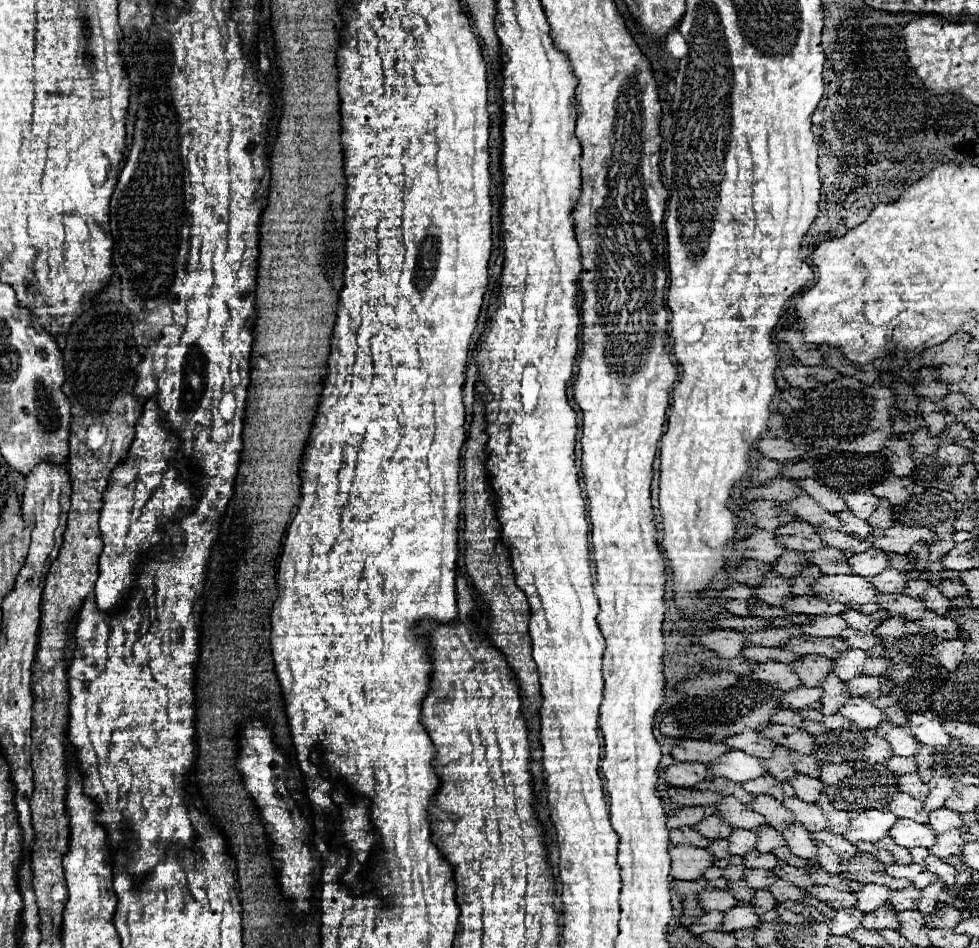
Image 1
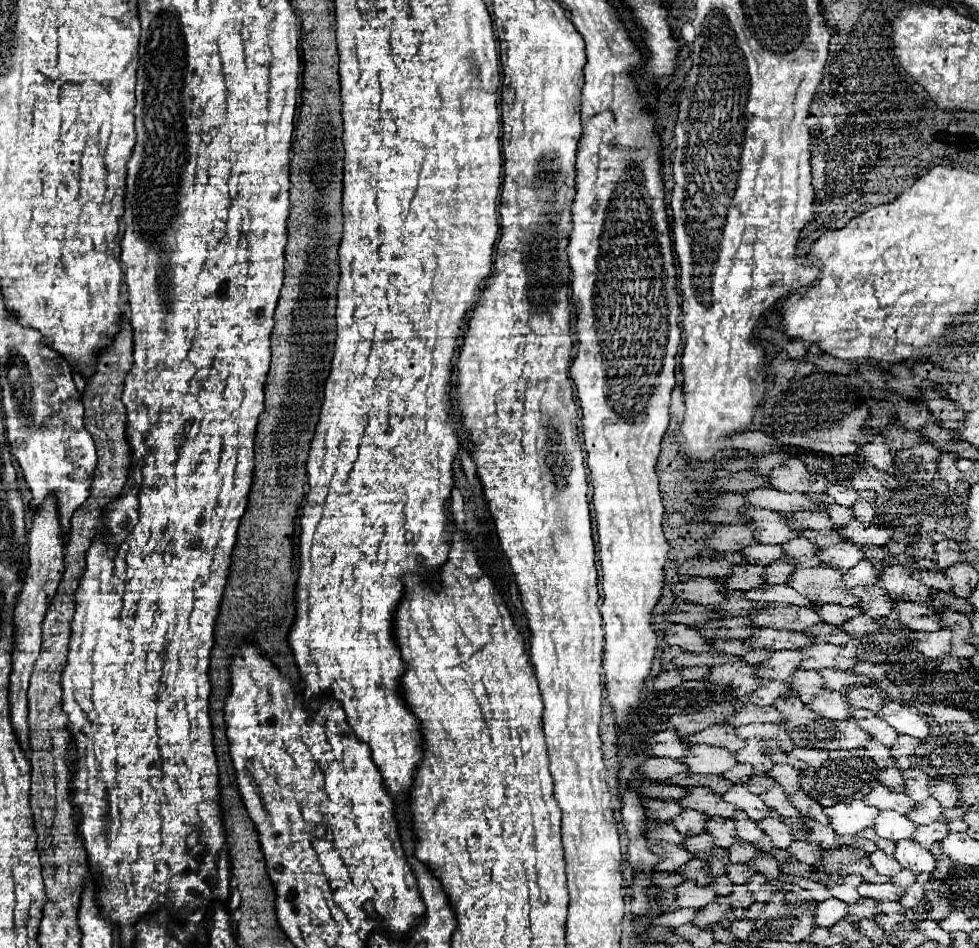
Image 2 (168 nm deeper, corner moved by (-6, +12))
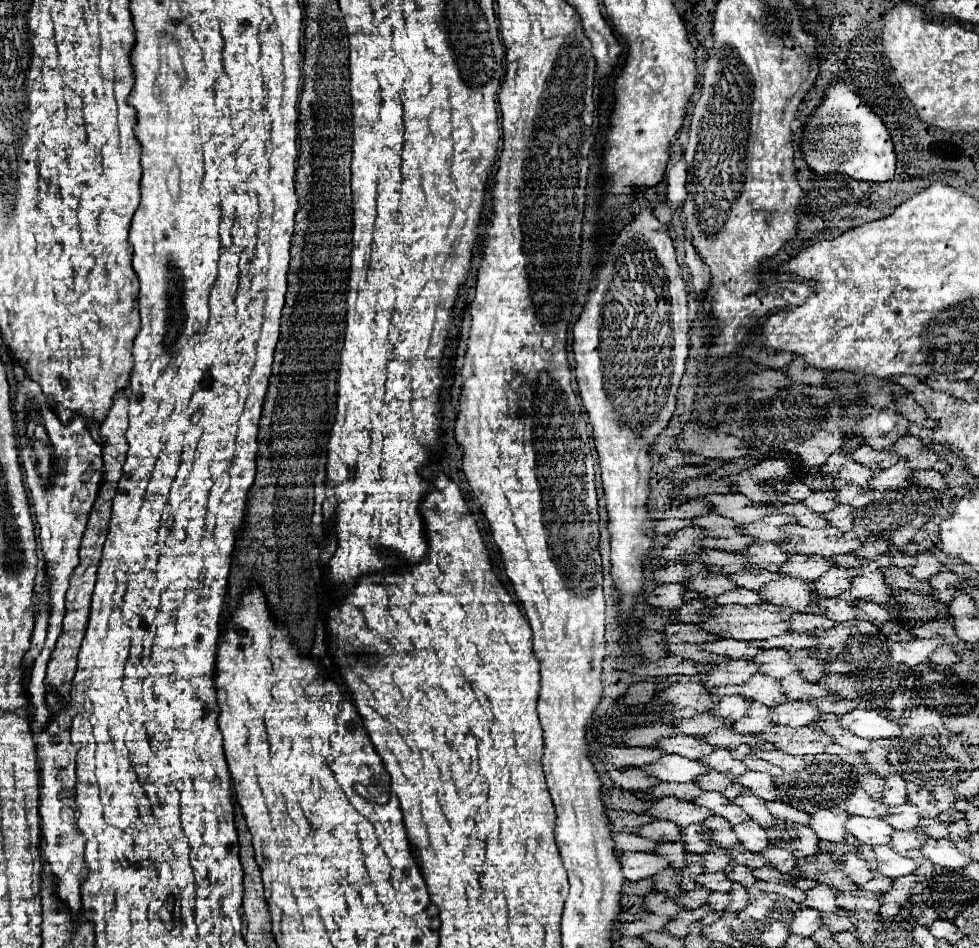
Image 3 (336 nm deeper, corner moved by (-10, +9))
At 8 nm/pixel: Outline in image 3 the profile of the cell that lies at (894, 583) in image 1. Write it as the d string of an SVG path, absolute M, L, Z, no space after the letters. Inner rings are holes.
M834 567L826 575L822 575L820 579L814 581L818 595L824 595L824 597L838 597L844 591L848 591L850 585L852 585L852 581L850 581L848 569L844 569L844 567Z

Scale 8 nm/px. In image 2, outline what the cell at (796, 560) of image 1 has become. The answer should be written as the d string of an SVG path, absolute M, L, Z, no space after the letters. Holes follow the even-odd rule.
M766 544L746 546L740 550L740 554L746 558L748 564L760 564L760 566L768 566L768 564L784 558L784 552L780 546L766 546Z

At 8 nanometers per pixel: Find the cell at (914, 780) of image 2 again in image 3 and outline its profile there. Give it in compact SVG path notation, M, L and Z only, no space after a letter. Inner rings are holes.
M888 775L886 777L886 789L882 793L882 801L888 805L902 805L908 803L908 787L915 785L908 783L898 777L898 775Z

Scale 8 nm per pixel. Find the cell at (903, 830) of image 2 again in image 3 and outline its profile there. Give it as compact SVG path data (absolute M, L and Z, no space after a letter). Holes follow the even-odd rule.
M852 817L846 827L848 833L852 833L858 841L868 845L888 845L894 833L894 827L886 823L880 817L868 819L868 817Z

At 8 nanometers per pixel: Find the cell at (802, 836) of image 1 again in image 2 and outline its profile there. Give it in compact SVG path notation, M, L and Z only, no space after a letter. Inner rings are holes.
M764 818L758 822L758 826L762 828L762 832L766 836L770 836L772 840L772 846L774 848L788 848L790 842L794 840L792 834L790 834L790 828L780 820L780 818Z

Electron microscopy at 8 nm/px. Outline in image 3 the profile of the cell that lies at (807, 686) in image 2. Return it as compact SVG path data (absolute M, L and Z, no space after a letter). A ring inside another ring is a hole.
M770 675L752 677L752 681L748 681L746 685L724 685L724 687L718 687L714 693L716 695L742 695L746 699L760 701L768 707L776 707L788 701L782 691L780 681Z

